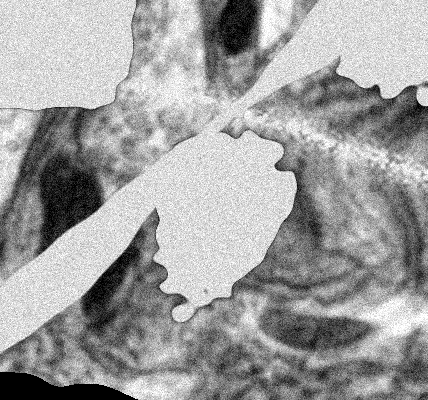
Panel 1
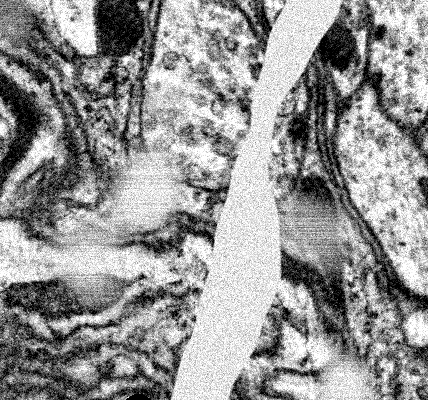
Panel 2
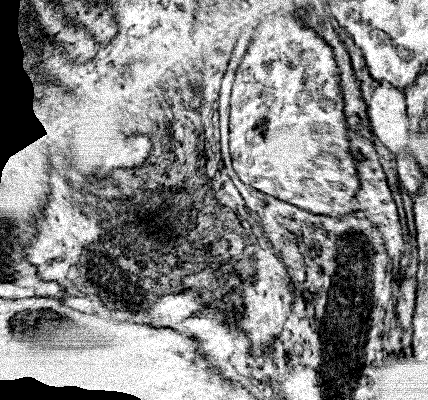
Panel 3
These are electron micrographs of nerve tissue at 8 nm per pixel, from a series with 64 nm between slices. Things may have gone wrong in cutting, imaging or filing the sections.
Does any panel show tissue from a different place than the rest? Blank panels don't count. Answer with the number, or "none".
none

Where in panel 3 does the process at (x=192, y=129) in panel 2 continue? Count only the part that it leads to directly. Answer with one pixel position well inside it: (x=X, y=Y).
(x=275, y=128)

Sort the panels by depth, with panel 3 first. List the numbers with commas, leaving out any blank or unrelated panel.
3, 1, 2

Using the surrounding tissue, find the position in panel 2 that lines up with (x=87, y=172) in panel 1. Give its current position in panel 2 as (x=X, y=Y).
(x=299, y=200)

